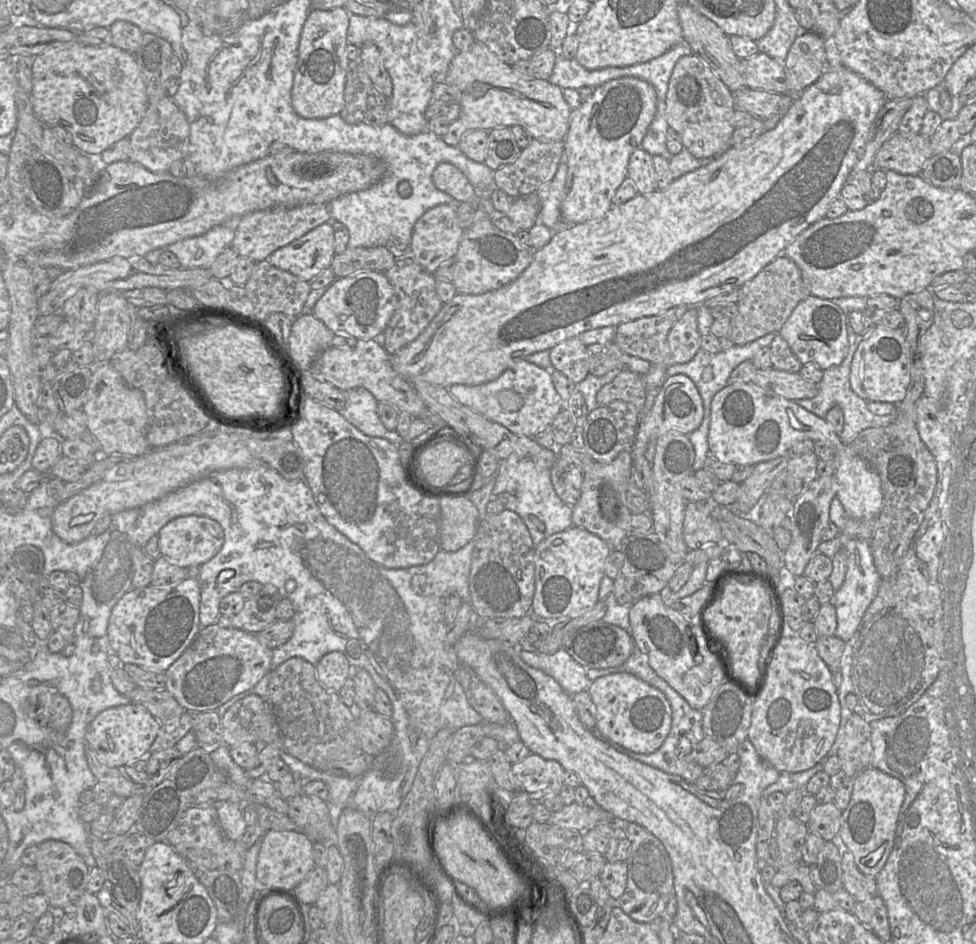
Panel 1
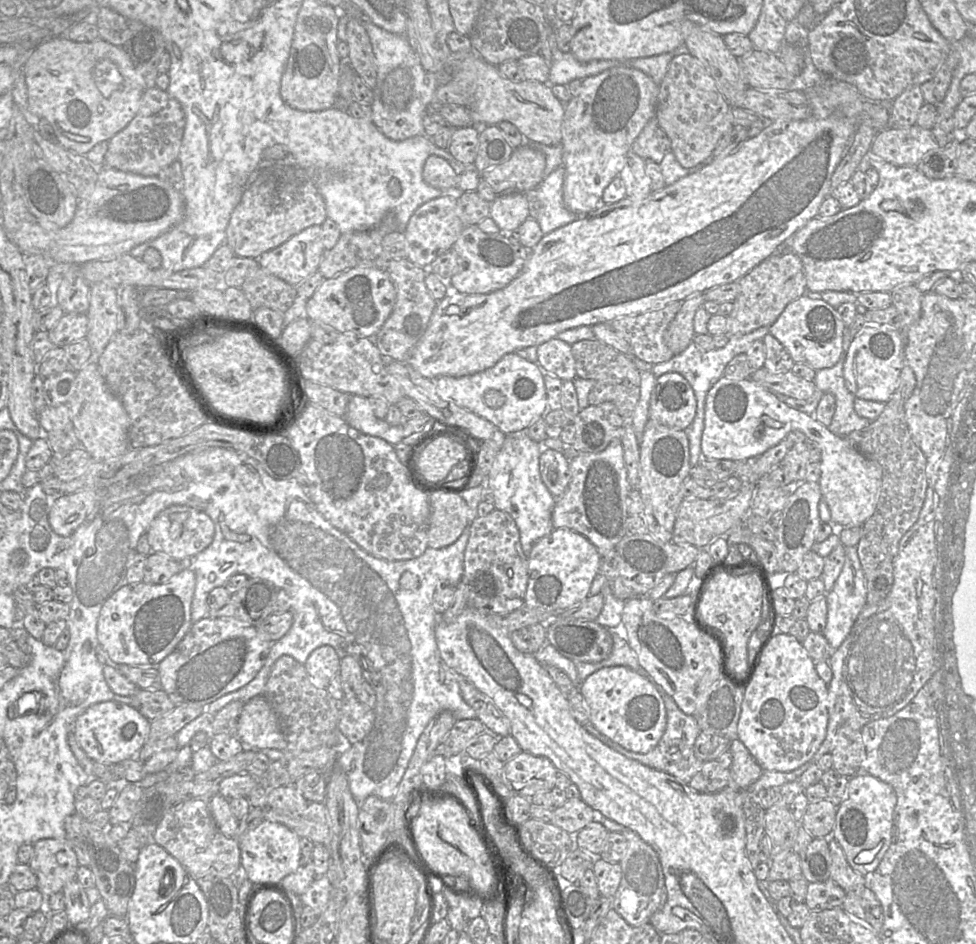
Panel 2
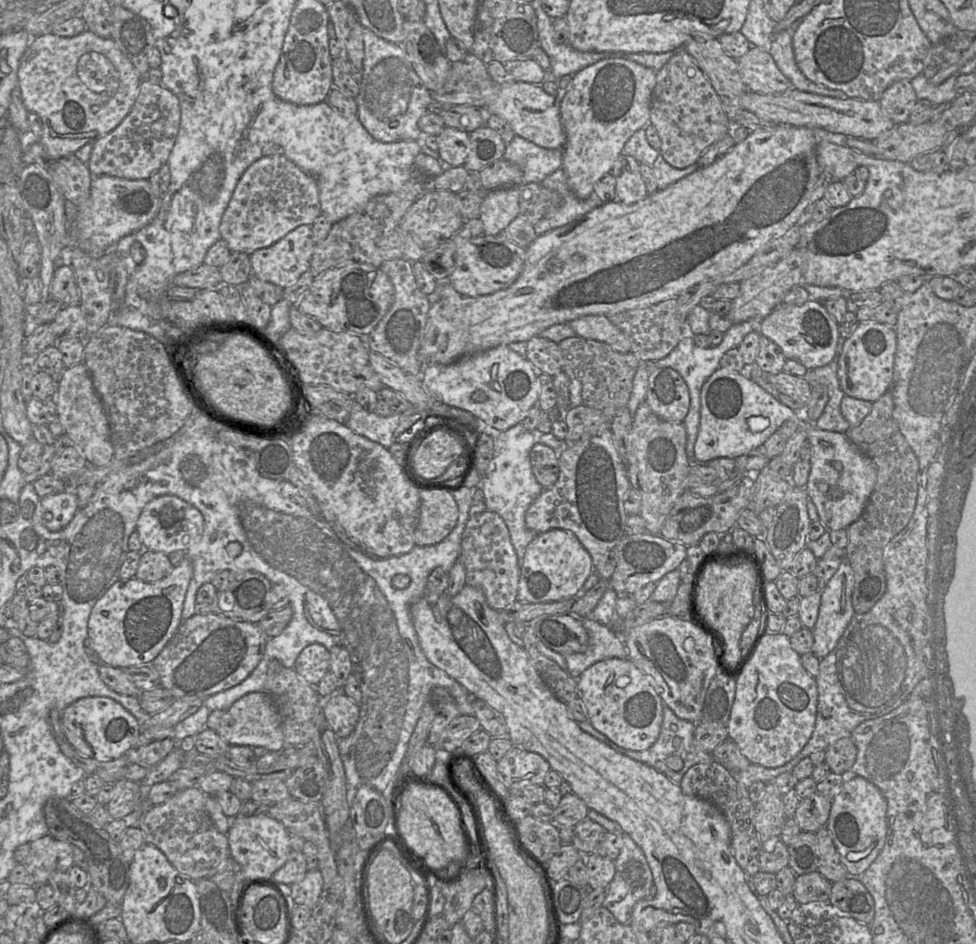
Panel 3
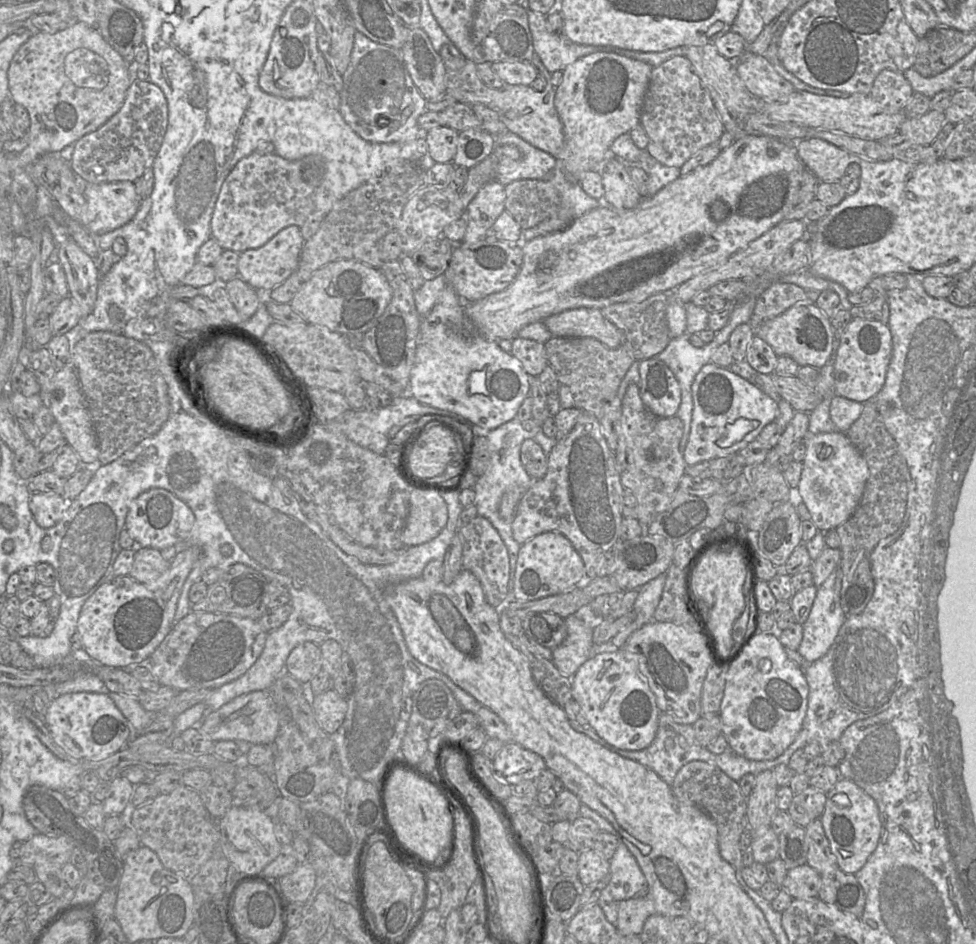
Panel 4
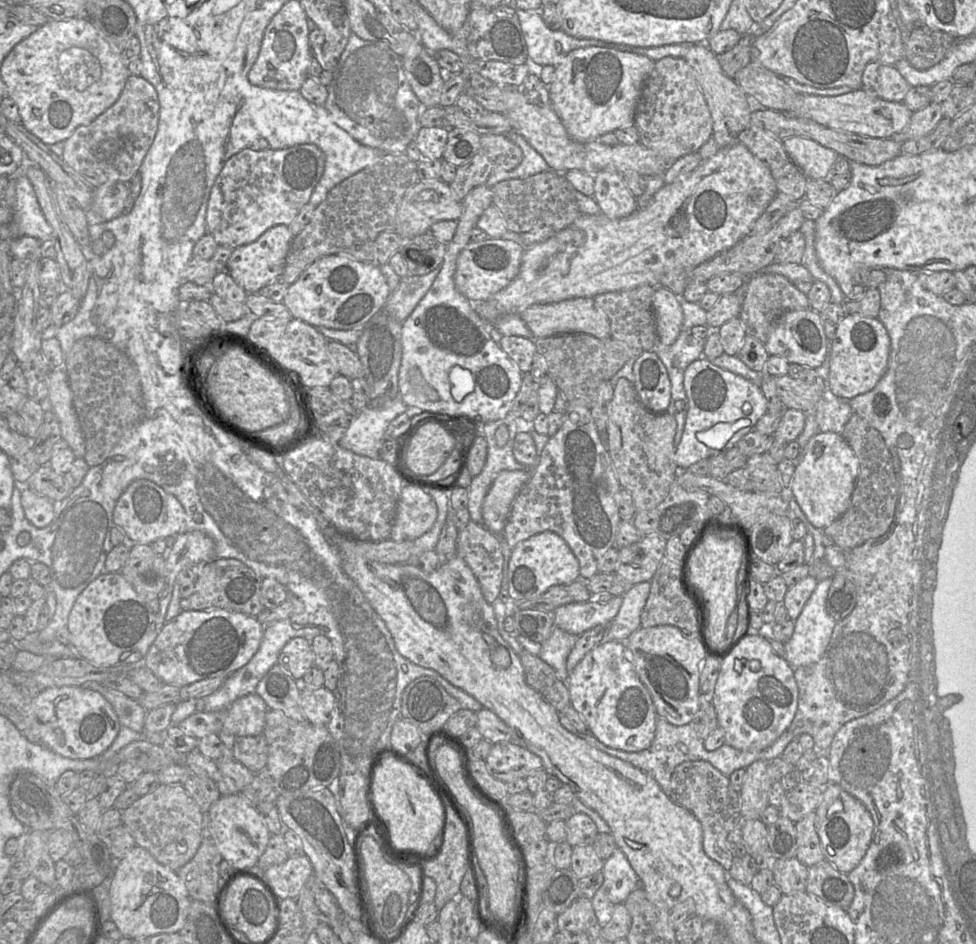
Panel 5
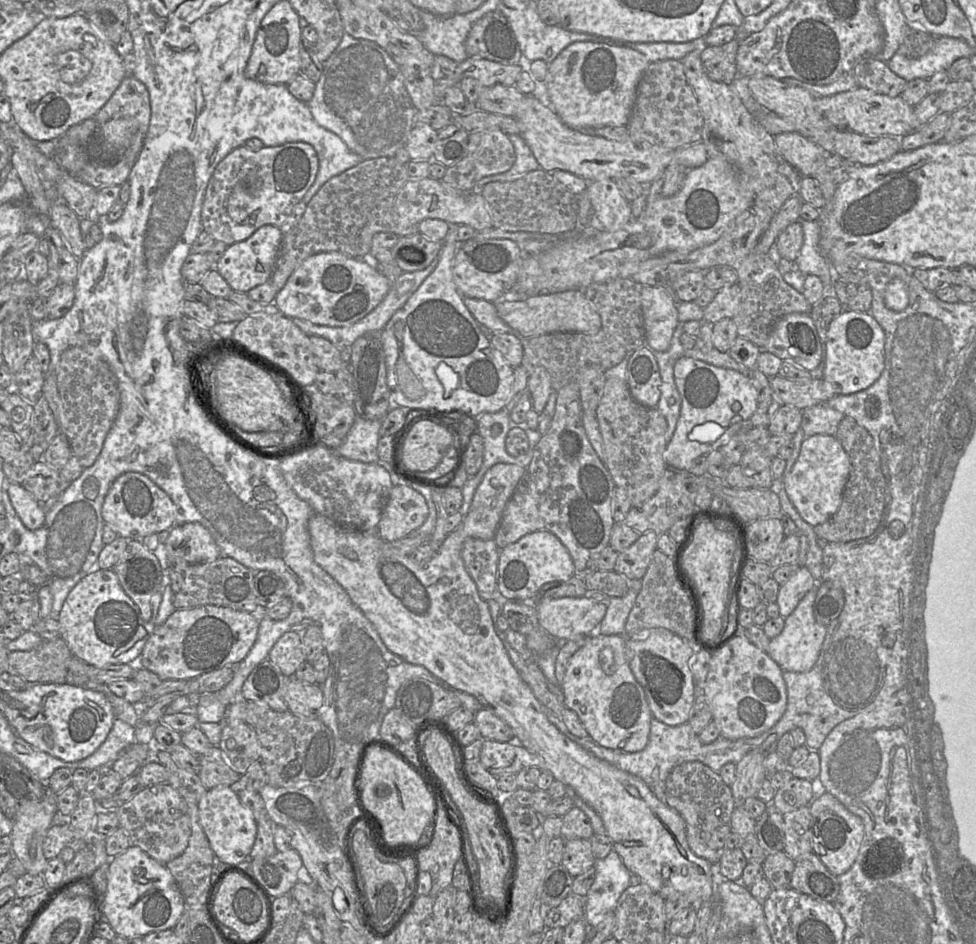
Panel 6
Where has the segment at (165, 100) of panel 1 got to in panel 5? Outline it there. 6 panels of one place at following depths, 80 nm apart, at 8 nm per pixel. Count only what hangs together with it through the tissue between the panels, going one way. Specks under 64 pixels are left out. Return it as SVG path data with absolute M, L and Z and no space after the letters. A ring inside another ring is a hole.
M130 75L117 101L87 125L78 127L63 143L61 158L94 189L116 182L128 184L140 170L159 123L155 87L142 76Z

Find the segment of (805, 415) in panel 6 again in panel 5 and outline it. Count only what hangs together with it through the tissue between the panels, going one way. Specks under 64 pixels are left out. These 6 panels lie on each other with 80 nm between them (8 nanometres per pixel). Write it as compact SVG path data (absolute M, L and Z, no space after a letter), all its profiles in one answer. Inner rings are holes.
M826 391L824 397L815 406L814 414L820 432L841 434L854 412L847 400L829 395Z

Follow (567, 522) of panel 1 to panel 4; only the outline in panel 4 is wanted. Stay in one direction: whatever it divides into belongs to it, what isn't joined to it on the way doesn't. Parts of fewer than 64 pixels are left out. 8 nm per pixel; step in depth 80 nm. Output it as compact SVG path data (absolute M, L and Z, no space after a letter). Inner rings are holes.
M516 416L510 421L500 425L499 427L489 430L488 435L485 436L488 440L489 448L489 464L485 472L477 478L473 487L475 492L474 505L477 508L479 516L488 519L491 524L497 529L500 537L505 543L509 553L509 602L513 601L512 590L516 571L516 561L521 544L519 544L512 534L512 521L503 519L499 513L500 502L503 494L509 488L523 488L527 490L534 483L534 479L527 473L520 460L520 448L524 440L528 438L534 439L537 432L541 428L534 422L533 419L519 421Z

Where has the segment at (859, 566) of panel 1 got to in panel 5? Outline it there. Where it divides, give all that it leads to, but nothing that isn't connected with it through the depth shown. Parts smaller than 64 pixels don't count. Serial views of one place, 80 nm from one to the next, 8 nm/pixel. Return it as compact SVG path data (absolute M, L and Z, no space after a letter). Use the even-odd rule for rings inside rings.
M832 578L818 581L799 617L792 637L784 643L784 659L794 668L818 662L829 644L836 621L827 613L826 598Z

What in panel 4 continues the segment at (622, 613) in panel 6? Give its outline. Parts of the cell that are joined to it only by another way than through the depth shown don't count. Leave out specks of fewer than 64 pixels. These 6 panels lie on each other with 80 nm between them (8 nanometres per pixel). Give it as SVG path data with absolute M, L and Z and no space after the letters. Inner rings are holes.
M660 574L639 589L632 609L635 618L610 640L612 644L618 648L623 647L633 632L653 621L653 614L660 601L664 584L665 574Z

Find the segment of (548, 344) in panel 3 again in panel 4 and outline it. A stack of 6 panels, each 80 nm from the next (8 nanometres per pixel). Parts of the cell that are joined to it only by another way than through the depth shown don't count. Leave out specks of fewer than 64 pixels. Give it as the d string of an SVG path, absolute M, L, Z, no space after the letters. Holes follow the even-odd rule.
M515 337L511 342L511 352L529 376L538 376L548 365L544 343L528 338Z

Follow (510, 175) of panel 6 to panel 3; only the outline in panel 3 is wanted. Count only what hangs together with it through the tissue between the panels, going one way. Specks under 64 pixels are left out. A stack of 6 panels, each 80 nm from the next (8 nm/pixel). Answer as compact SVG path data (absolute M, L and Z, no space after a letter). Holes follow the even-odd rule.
M516 135L506 144L503 159L521 169L523 183L540 183L562 167L562 149L542 148Z

